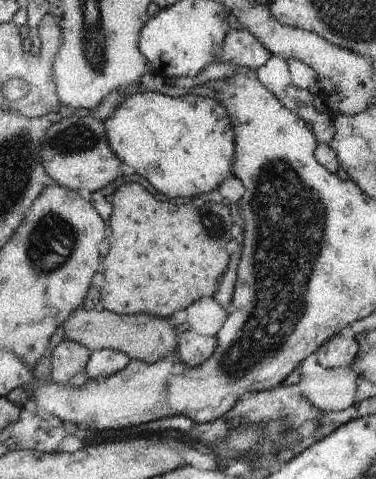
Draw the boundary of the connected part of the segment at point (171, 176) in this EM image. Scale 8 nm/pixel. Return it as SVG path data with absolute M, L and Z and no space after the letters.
M146 90L124 96L124 99L109 118L101 120L106 128L107 143L120 162L134 168L136 174L144 176L156 190L168 198L192 198L204 192L212 192L226 178L232 178L232 162L236 150L234 131L228 112L216 99L194 93L172 97Z

